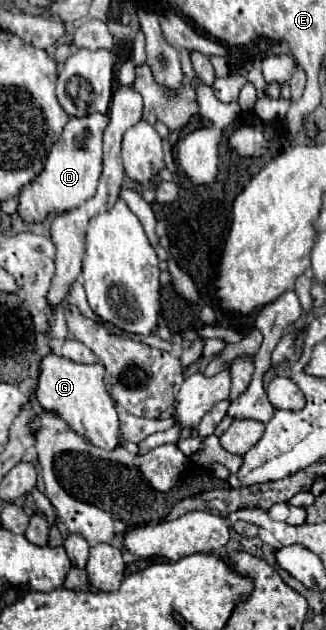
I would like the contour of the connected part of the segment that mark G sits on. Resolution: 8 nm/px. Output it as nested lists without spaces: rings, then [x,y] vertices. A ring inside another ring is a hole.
[[[49,352],[47,356],[43,356],[39,366],[35,398],[43,408],[55,410],[77,434],[89,438],[93,446],[111,452],[119,444],[117,410],[115,402],[107,392],[103,376],[105,376],[105,366],[101,362],[79,364]]]

